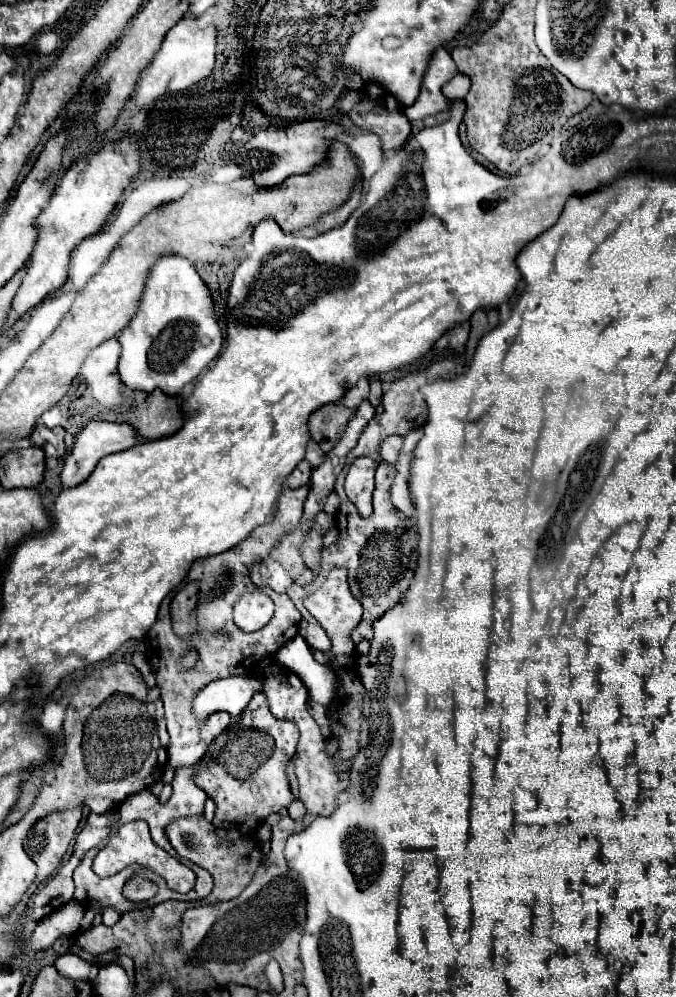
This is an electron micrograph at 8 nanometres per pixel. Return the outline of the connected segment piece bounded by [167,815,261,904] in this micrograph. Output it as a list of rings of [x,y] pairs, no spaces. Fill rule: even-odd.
[[[191,815],[187,819],[181,817],[171,821],[171,825],[167,825],[167,837],[171,837],[171,845],[179,855],[185,855],[185,859],[201,865],[213,876],[214,887],[210,894],[212,904],[235,899],[251,883],[251,877],[261,859],[261,843],[257,839],[239,833],[237,829],[217,829],[203,815]],[[183,835],[193,837],[193,849],[191,845],[183,845]],[[199,855],[203,855],[203,859]]]

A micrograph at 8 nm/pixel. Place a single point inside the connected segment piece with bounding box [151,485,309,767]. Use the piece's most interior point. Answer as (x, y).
(224, 578)

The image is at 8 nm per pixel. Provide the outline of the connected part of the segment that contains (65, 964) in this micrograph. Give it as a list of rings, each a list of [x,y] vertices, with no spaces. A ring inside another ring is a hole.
[[[61,955],[59,957],[59,973],[63,973],[63,977],[71,977],[71,979],[83,979],[83,981],[93,981],[95,975],[95,965],[89,965],[87,961],[83,961],[77,955]]]

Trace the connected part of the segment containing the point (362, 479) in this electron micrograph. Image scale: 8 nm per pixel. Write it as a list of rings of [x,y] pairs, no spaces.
[[[359,457],[351,463],[347,477],[345,477],[345,493],[347,497],[357,505],[359,513],[363,517],[369,517],[373,513],[371,507],[371,495],[375,489],[375,465],[377,461],[369,457]]]

